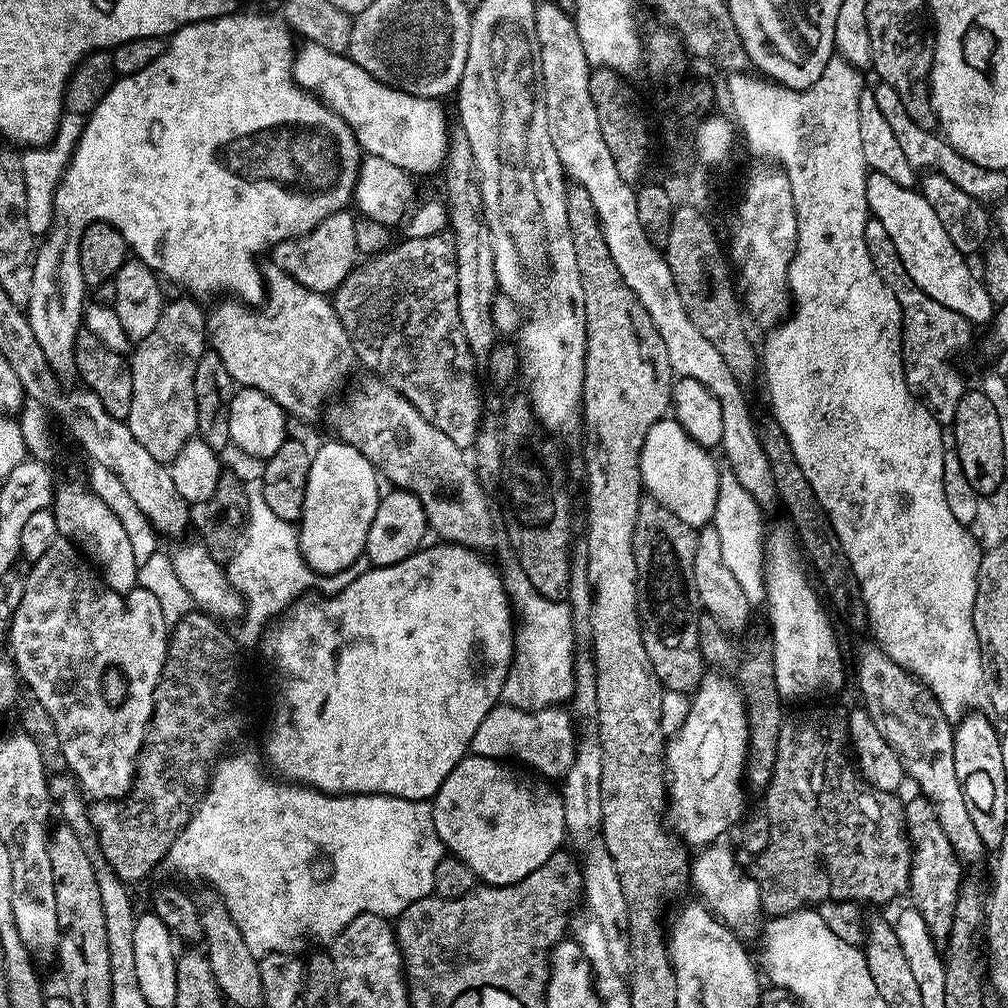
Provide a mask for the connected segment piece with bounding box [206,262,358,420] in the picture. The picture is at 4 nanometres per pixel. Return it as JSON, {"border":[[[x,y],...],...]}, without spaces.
{"border":[[[271,262],[263,265],[262,275],[266,289],[262,307],[253,310],[235,298],[224,298],[213,312],[207,313],[207,343],[222,360],[236,386],[253,388],[269,395],[289,417],[312,420],[320,411],[320,415],[325,411],[329,401],[337,395],[335,392],[339,390],[340,383],[351,374],[352,367],[357,367],[356,351],[346,330],[342,330],[335,303],[325,293],[294,282],[290,274],[278,270],[278,266]]]}

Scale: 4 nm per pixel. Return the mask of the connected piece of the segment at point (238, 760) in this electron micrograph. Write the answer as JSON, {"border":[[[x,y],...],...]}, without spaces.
{"border":[[[225,755],[216,761],[212,769],[212,779],[208,781],[208,790],[201,798],[190,822],[174,838],[166,860],[172,863],[176,872],[184,876],[201,876],[213,884],[215,895],[219,896],[228,907],[229,914],[234,918],[238,930],[242,930],[242,938],[246,938],[246,946],[256,957],[262,957],[271,952],[299,953],[304,939],[309,936],[312,940],[331,942],[336,935],[354,918],[369,912],[375,916],[395,918],[414,902],[424,896],[433,895],[434,869],[446,854],[446,849],[435,830],[432,817],[432,804],[422,800],[403,800],[397,796],[329,796],[326,792],[319,792],[316,788],[307,786],[289,786],[284,782],[276,782],[272,788],[273,777],[266,771],[265,765],[252,764],[248,756]]]}

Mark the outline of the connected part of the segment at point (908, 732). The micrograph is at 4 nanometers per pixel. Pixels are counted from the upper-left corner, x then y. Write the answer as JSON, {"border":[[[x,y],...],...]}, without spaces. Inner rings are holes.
{"border":[[[867,642],[856,652],[856,680],[860,683],[863,707],[867,708],[874,726],[886,738],[886,742],[898,754],[909,781],[917,784],[919,791],[928,797],[942,822],[950,846],[958,858],[968,866],[976,864],[986,855],[978,829],[966,810],[966,798],[962,798],[962,786],[954,771],[954,724],[942,714],[938,698],[918,677],[894,662],[875,642]]]}

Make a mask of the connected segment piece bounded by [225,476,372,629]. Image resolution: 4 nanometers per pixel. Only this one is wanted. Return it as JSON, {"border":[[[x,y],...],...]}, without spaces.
{"border":[[[258,476],[250,480],[248,478],[244,488],[248,498],[248,518],[236,555],[226,564],[225,572],[230,584],[244,600],[244,616],[248,619],[262,620],[262,627],[267,629],[274,617],[277,619],[291,607],[294,599],[312,590],[315,579],[319,580],[318,586],[323,595],[336,595],[372,567],[365,554],[340,572],[318,578],[301,553],[297,525],[278,517],[267,505],[263,479]]]}

